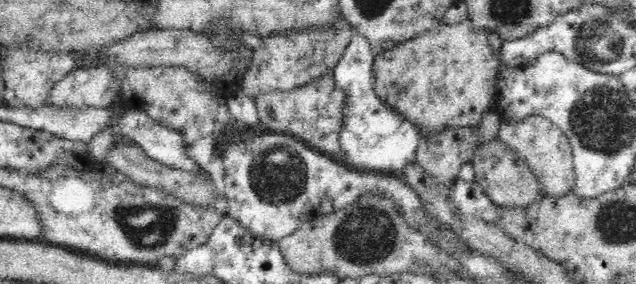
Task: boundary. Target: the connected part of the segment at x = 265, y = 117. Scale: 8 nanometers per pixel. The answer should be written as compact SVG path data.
M333 72L313 80L305 86L285 92L265 92L255 99L263 131L290 135L330 156L340 156L340 130L344 125L344 90L335 88Z

